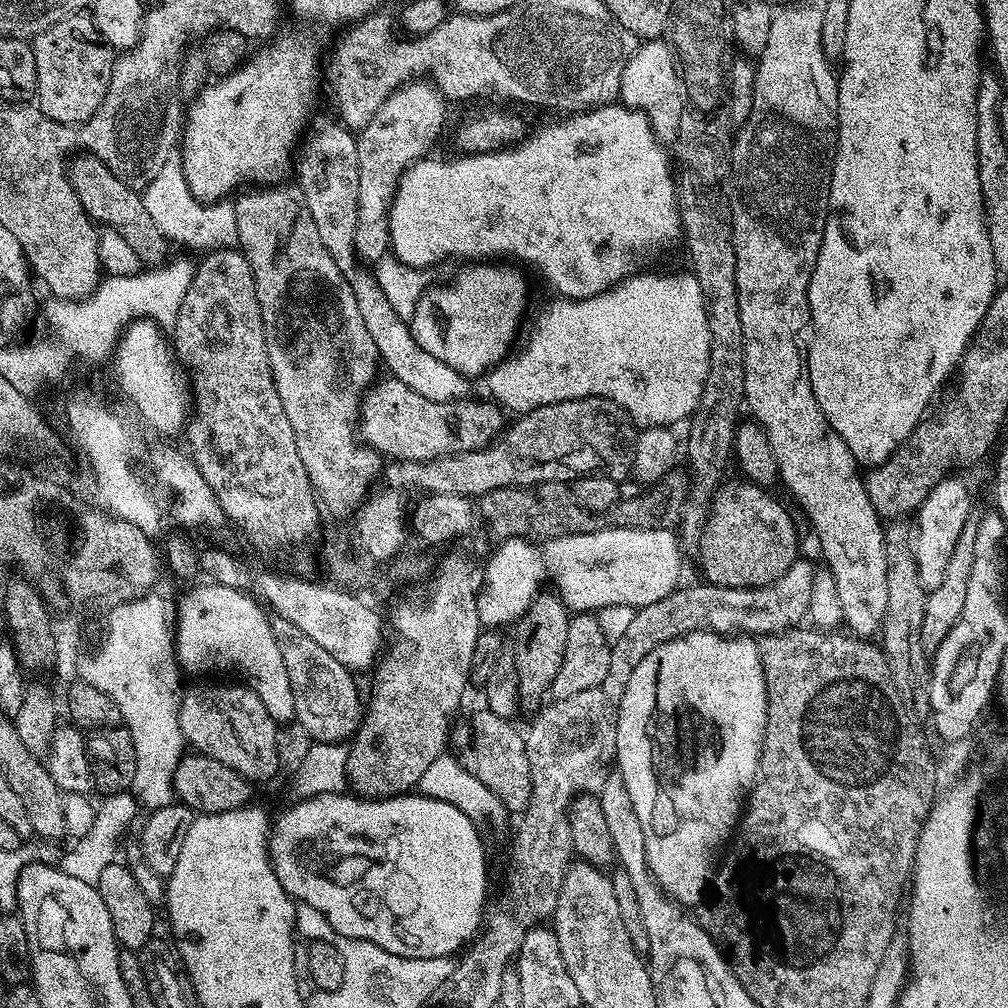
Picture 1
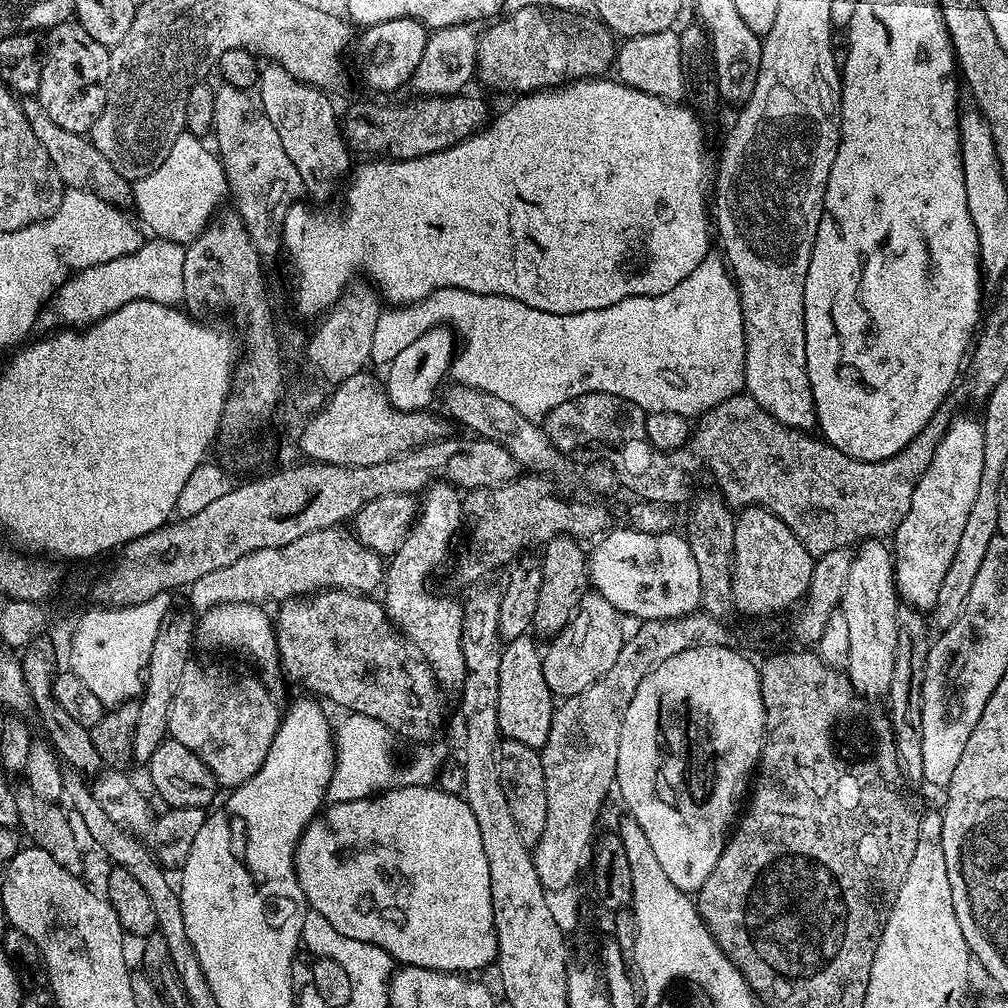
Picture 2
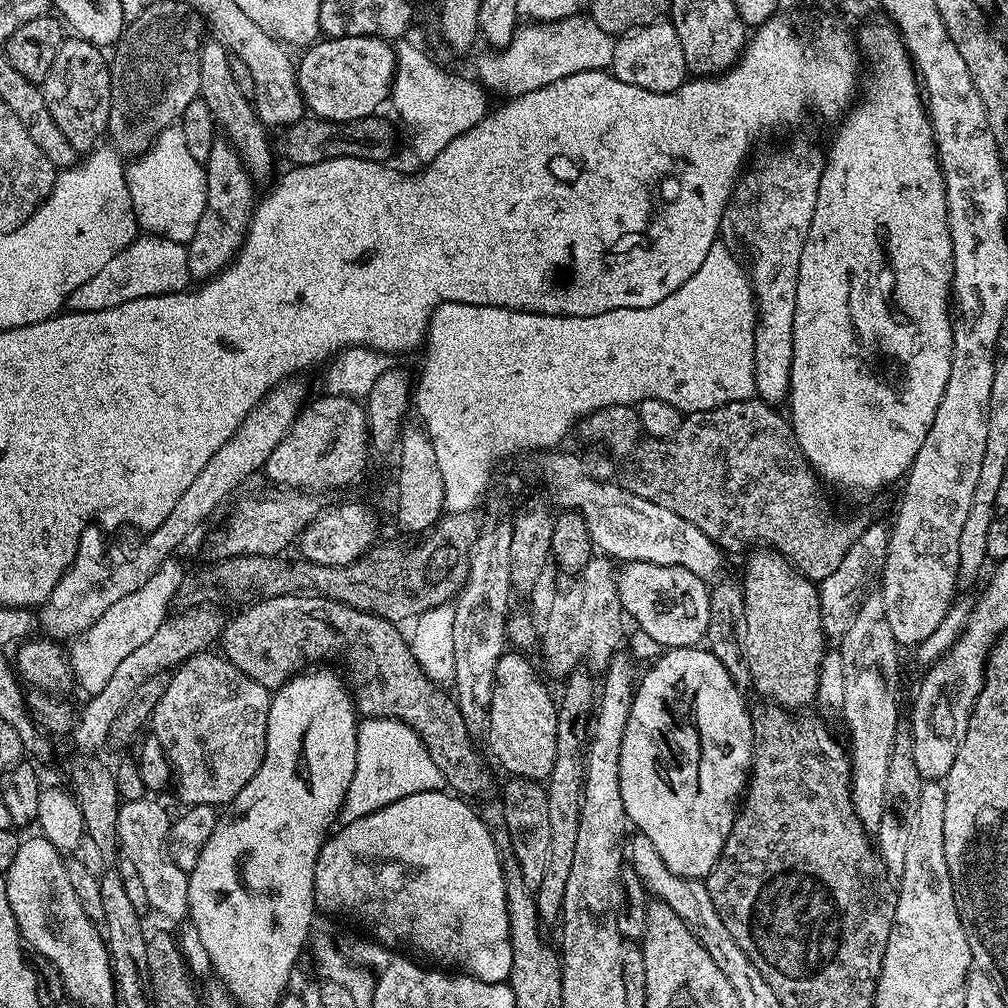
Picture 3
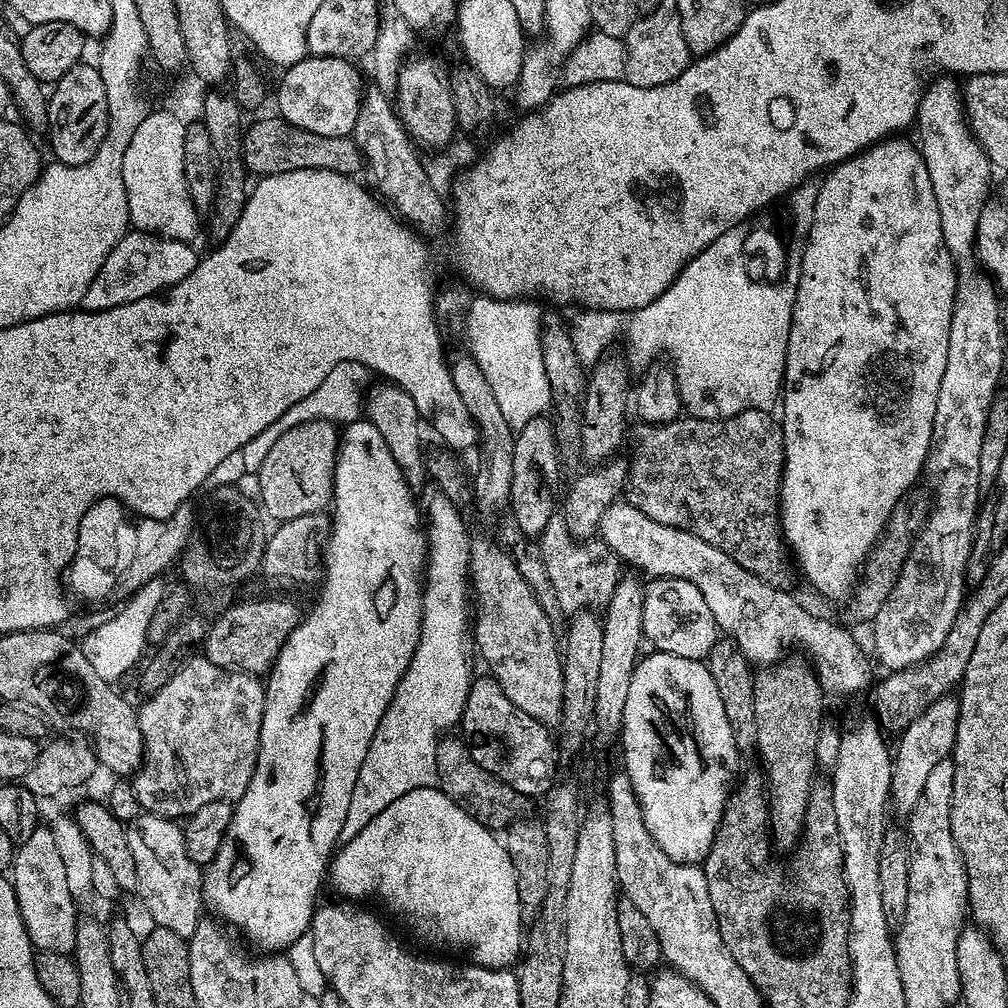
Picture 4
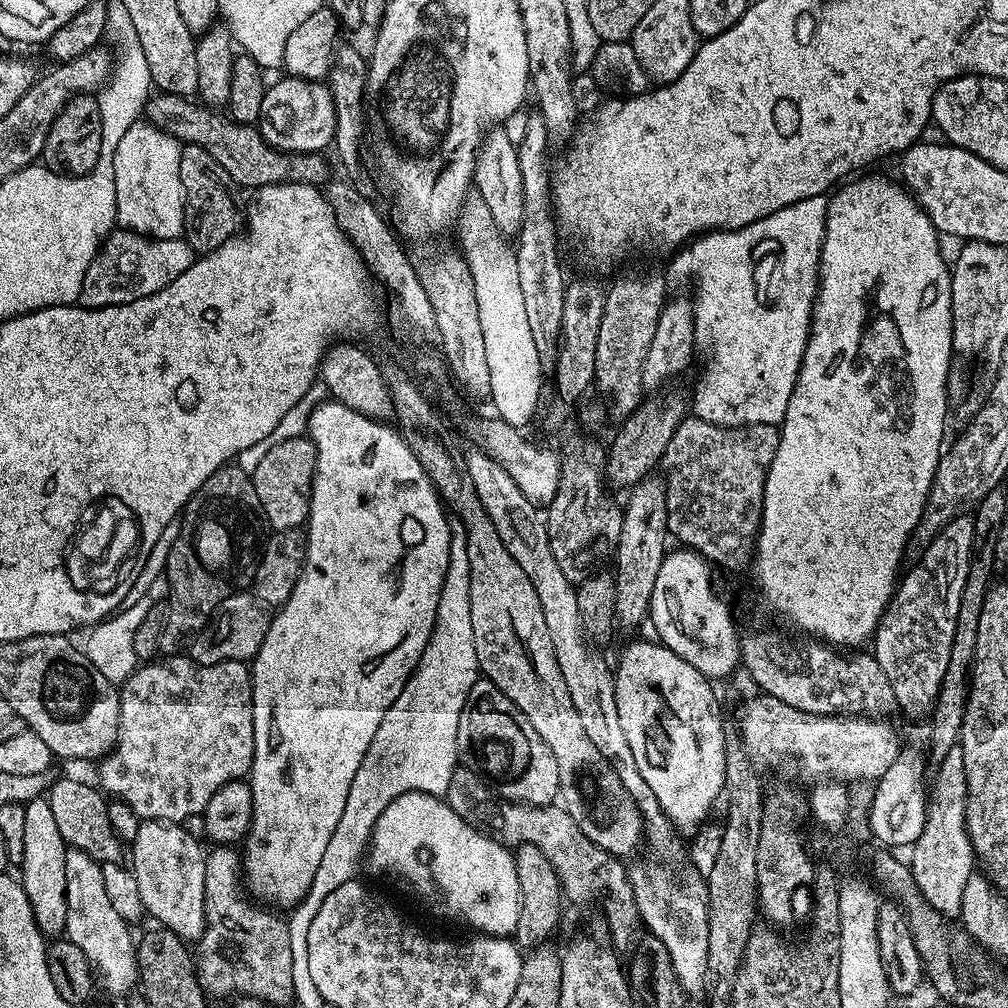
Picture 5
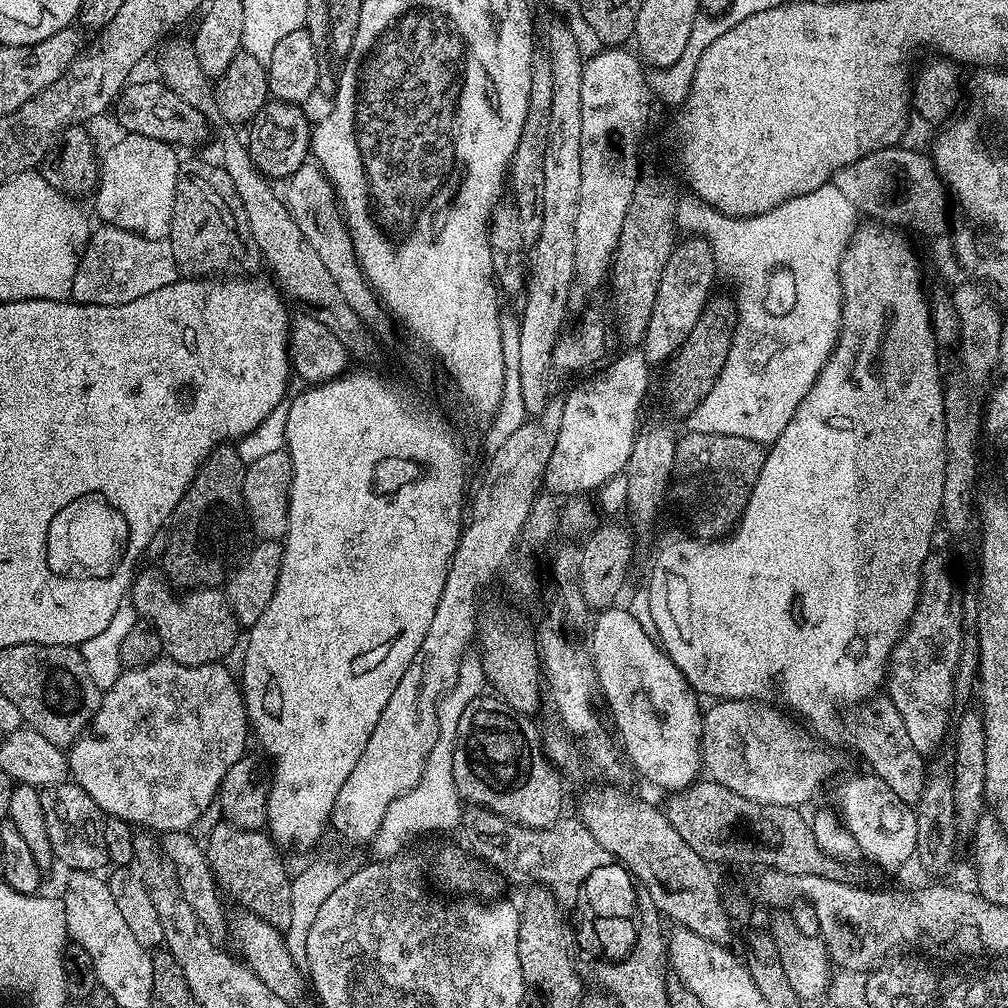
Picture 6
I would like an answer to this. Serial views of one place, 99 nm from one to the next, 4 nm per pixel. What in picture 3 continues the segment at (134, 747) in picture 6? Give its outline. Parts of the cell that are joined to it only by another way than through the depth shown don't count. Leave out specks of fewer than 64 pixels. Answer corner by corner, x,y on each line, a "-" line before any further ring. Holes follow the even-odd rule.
207,650
197,653
171,673
172,681
164,688
160,701
150,712
151,735
158,738
174,773
174,788
181,805
211,804
227,806
254,778
258,766
264,764
268,715
272,705
270,690
254,678
242,674
223,655

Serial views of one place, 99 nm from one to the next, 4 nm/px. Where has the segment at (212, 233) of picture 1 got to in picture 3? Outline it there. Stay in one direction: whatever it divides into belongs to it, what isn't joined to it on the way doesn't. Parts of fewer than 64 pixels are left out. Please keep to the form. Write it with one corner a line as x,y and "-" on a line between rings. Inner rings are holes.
174,123
166,130
162,130
151,148
143,156
135,157
127,165
126,175
130,202
136,215
137,225
145,233
165,236
167,240
187,246
194,238
194,230
198,230
198,218
202,218
202,210
206,206
206,174
204,165
196,161
194,154
190,154
179,123

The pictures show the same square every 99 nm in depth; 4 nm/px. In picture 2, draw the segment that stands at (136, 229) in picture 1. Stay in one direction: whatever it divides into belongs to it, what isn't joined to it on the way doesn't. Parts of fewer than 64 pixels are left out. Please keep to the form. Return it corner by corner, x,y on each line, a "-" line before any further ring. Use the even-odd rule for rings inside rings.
25,99
22,107
26,122
30,122
30,130
34,130
34,136
38,138
38,142
42,142
42,150
50,154
52,170
58,174
65,189
81,188
117,206
127,205
131,201
133,185
126,178
122,178
122,174
118,174
110,158
106,158
106,154
102,154
102,150
98,150
98,146
94,146
85,133
62,130
62,126
51,120
40,107
39,99

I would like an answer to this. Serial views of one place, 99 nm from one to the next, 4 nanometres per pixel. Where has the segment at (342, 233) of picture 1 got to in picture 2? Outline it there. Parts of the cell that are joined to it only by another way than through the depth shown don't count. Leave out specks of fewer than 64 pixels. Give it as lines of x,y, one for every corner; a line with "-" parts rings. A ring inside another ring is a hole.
271,62
265,63
260,69
259,92
259,107
274,126
274,130
278,130
278,138
282,138
282,146
290,162
294,162
298,174
302,174
305,189
311,195
313,192
320,200
326,199
335,190
336,183
349,175
354,159
348,142
344,139
338,112
336,116
335,106
328,101
329,93
313,88
311,84
302,83
286,70
282,70
280,64

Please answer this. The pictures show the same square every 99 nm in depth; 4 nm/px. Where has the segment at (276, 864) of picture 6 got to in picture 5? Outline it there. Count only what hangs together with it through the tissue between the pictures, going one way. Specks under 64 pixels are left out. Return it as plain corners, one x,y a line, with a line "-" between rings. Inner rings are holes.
213,847
204,861
204,932
198,941
200,949
194,952
194,963
205,993
213,997
256,997
271,1006
291,1005
294,970
290,962
287,919
279,911
261,906
246,895
242,883
242,856
235,847

